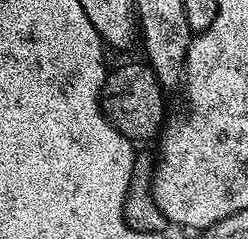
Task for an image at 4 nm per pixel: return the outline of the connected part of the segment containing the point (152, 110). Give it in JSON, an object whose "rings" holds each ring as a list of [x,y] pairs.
{"rings":[[[148,62],[125,63],[108,72],[105,77],[105,84],[101,86],[101,109],[109,118],[109,124],[123,137],[131,141],[137,139],[156,140],[160,136],[166,122],[165,95],[166,92],[161,82],[155,77]]]}

